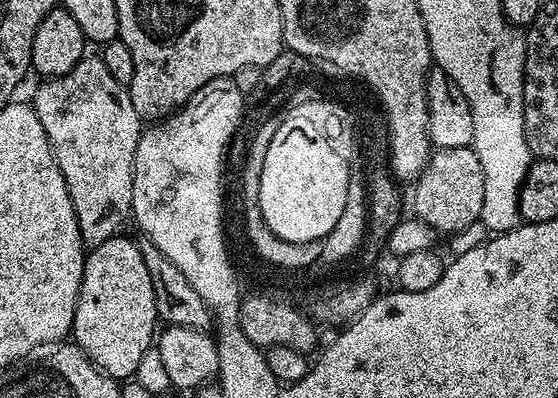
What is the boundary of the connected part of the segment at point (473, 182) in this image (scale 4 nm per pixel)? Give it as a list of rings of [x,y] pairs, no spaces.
[[[470,146],[435,149],[412,189],[416,217],[439,235],[453,236],[480,219],[480,208],[484,208],[484,168],[480,168],[480,160]]]

